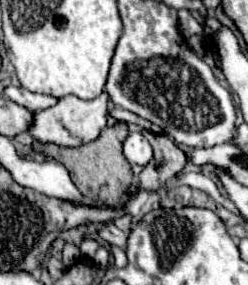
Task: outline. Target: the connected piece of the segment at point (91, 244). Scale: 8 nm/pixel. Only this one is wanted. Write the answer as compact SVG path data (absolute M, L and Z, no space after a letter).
M84 239L82 243L80 243L80 253L82 253L82 257L84 259L92 259L94 257L94 253L98 251L98 241L96 239Z

